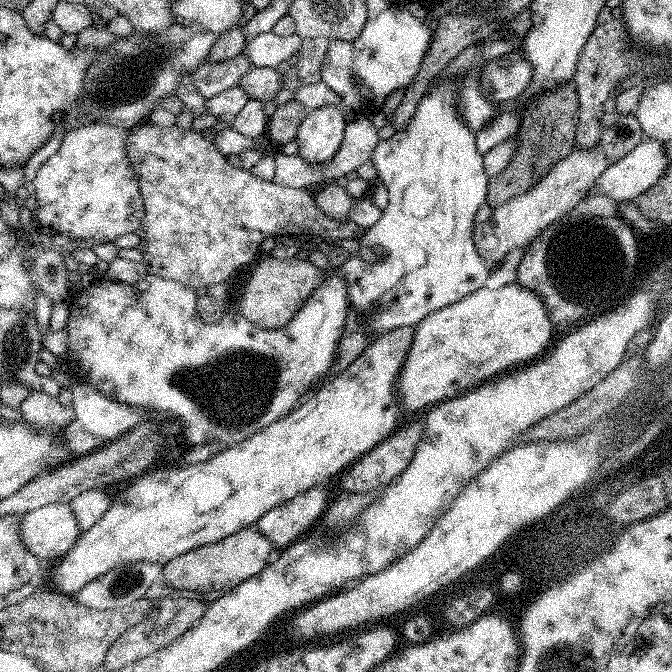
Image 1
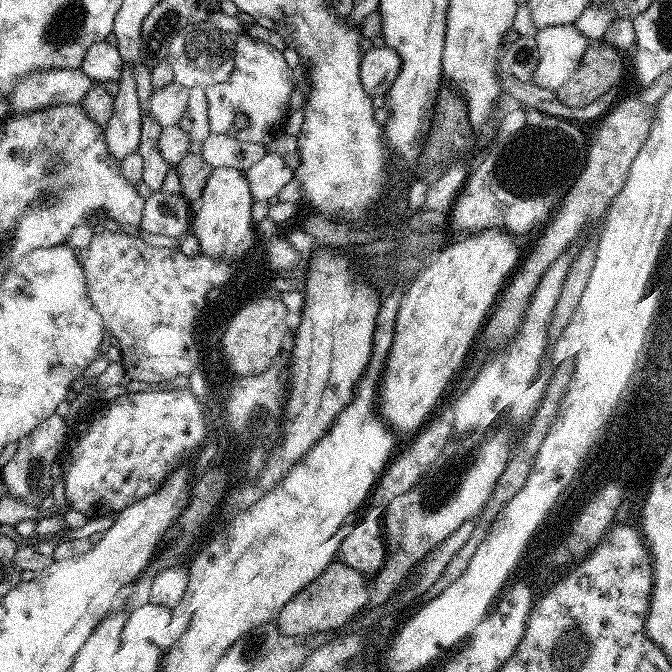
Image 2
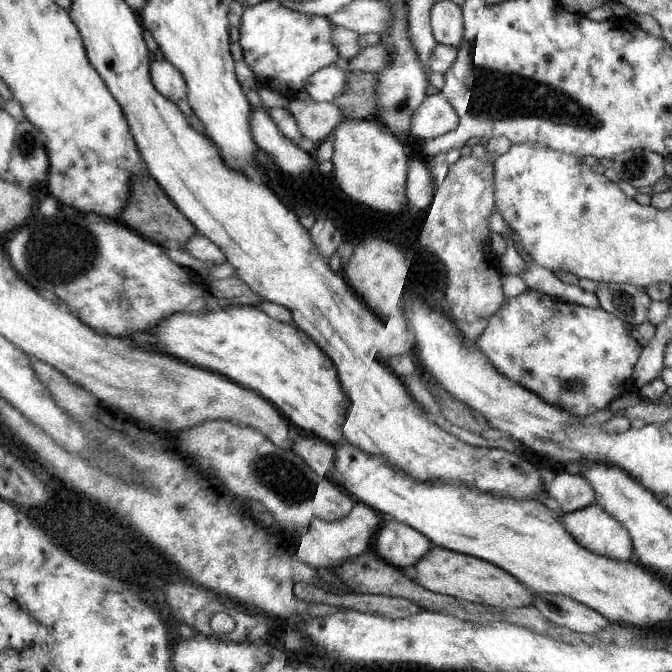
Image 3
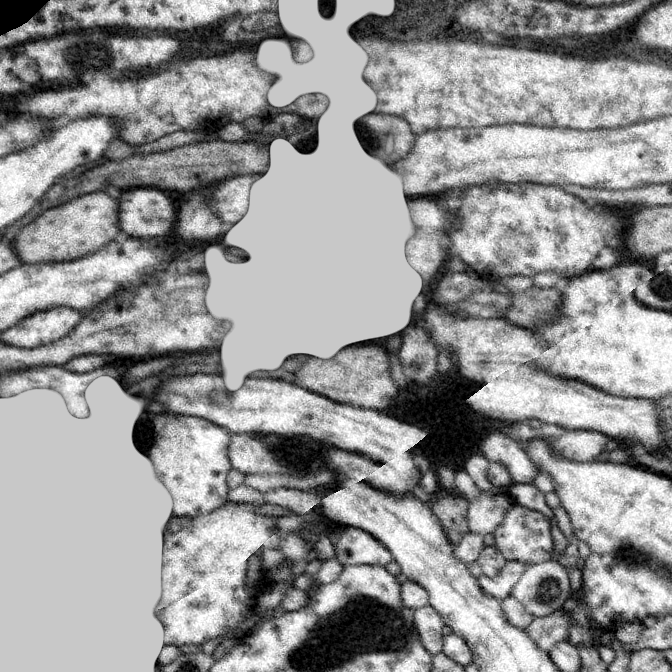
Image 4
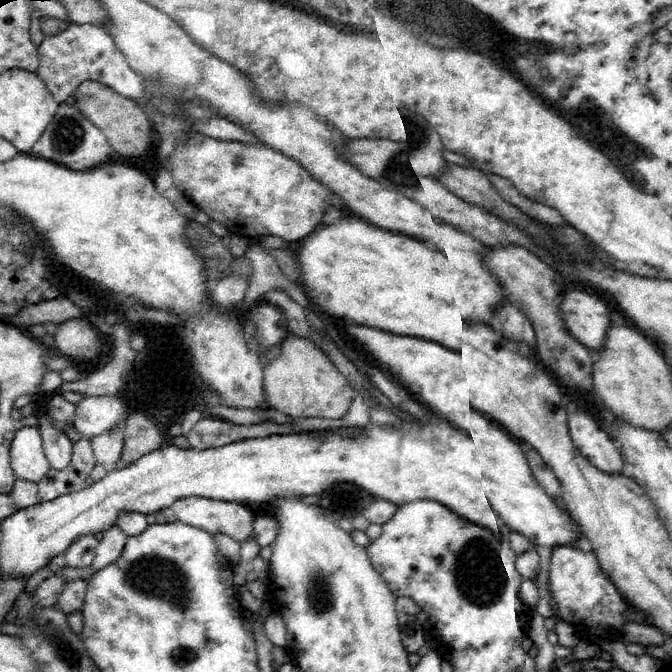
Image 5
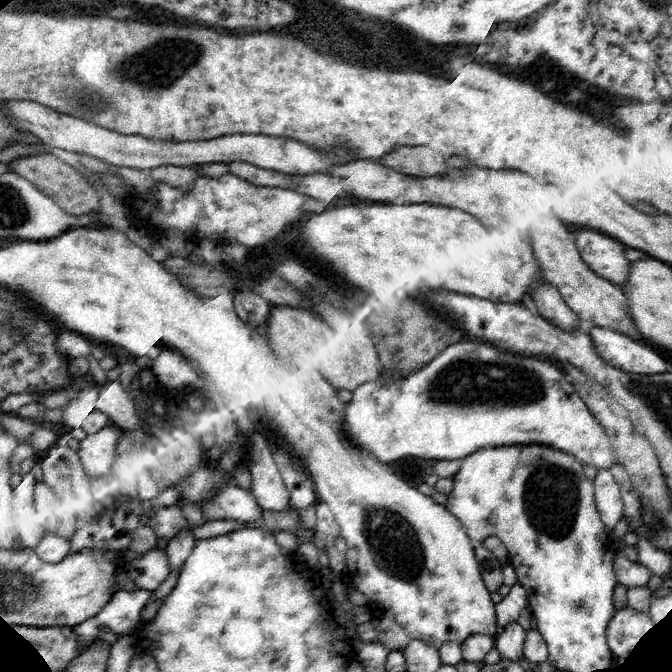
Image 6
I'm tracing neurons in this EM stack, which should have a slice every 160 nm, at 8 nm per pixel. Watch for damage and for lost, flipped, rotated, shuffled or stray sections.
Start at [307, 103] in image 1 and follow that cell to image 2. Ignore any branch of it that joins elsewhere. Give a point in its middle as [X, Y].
[221, 150]

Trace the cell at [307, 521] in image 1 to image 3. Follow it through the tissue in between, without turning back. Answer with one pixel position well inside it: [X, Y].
[401, 545]

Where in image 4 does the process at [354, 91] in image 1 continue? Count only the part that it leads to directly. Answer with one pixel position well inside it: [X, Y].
[524, 535]

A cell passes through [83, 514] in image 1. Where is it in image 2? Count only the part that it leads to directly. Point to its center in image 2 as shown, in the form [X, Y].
[169, 584]

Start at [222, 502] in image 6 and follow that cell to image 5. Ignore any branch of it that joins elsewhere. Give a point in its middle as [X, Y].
[216, 516]

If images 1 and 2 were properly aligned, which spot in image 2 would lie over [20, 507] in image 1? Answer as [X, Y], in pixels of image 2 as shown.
[98, 640]

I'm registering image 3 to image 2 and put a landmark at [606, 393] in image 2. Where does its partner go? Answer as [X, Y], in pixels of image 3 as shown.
[148, 498]

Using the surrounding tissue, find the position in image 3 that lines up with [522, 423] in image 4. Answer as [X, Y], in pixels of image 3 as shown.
[219, 143]

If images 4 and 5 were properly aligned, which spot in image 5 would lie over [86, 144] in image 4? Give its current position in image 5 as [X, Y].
[649, 280]

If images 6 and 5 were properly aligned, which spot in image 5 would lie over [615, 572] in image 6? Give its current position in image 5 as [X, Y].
[525, 626]

